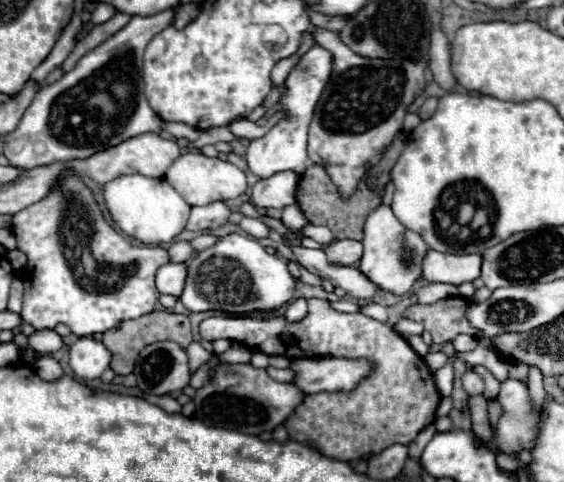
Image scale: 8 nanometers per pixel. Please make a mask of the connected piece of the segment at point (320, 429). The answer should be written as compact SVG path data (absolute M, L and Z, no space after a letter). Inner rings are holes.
M308 299L308 315L298 323L288 323L286 317L256 319L242 315L218 315L200 323L200 337L206 341L230 339L256 349L266 355L282 355L288 359L300 357L344 357L370 359L372 371L354 391L314 393L286 419L284 427L292 441L304 443L320 453L340 459L356 461L382 453L390 445L410 445L418 433L434 423L440 405L432 371L424 359L412 351L410 343L392 327L374 321L362 313L338 313L326 299ZM406 413L406 427L404 423Z

